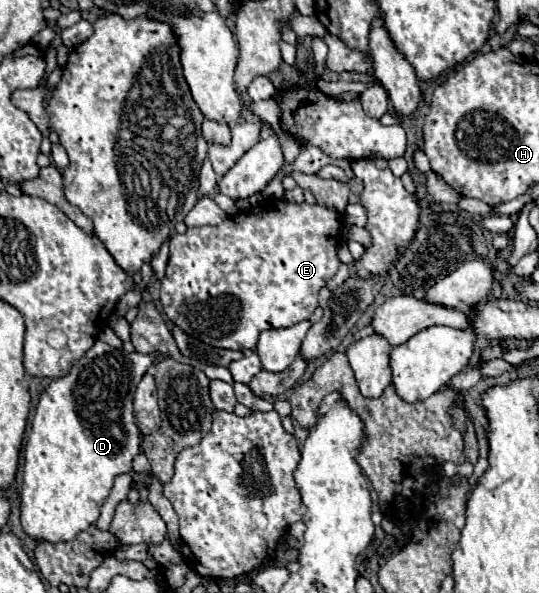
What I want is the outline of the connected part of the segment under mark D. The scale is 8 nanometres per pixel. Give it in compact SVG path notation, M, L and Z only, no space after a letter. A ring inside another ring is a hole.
M98 340L66 376L56 378L40 394L24 450L24 488L20 504L20 520L30 538L48 542L66 542L74 538L98 520L114 478L132 472L132 460L140 454L140 430L134 422L132 396L150 366L152 356L112 348Z

